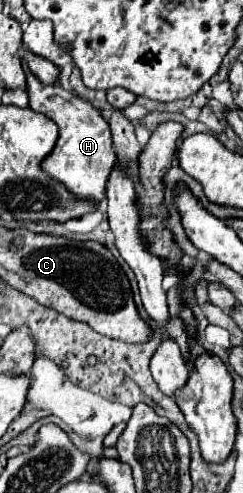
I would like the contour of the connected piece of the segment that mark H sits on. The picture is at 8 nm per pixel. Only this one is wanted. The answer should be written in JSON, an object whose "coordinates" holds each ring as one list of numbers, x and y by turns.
{"coordinates":[[24,65,26,81,28,81,28,95,30,95,30,109,36,113,46,115,52,119,58,129,58,141,52,153,42,161,42,171,48,173,52,179,62,183,76,199,90,201,98,205,104,199,106,183,116,167,116,153,110,139,110,127,102,119,100,111,94,109,88,101,82,97,64,91,60,85,44,85,40,79,36,79,30,69]]}

